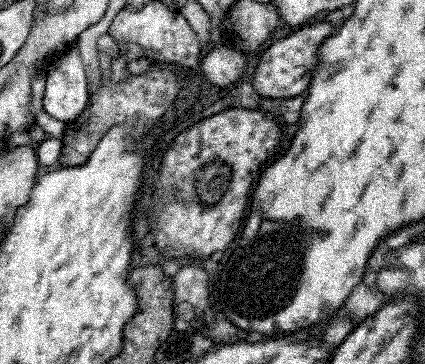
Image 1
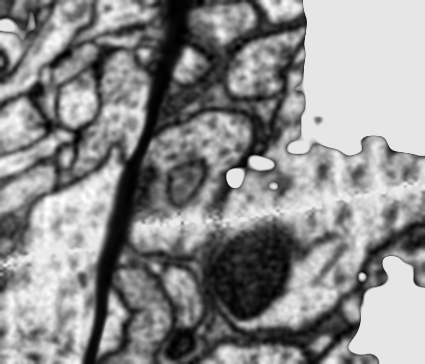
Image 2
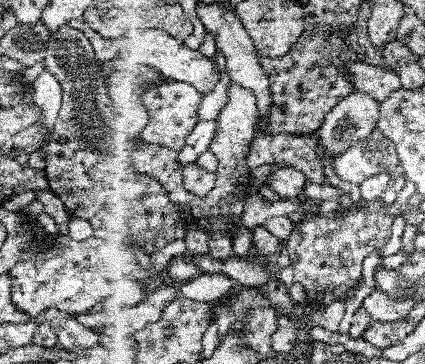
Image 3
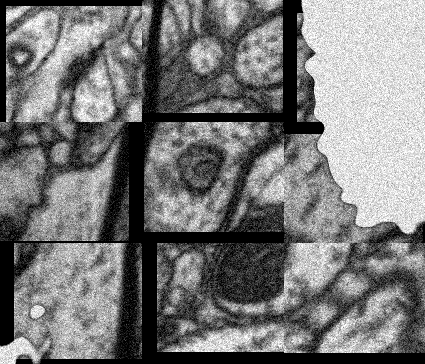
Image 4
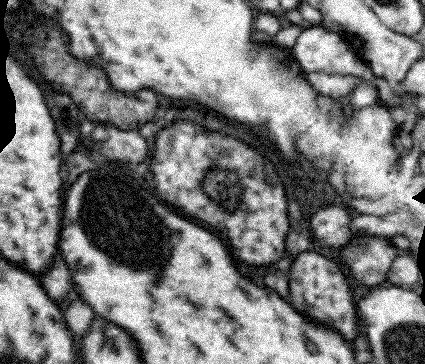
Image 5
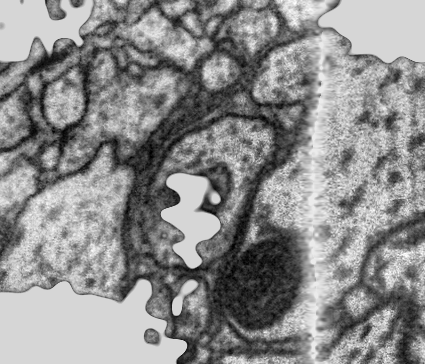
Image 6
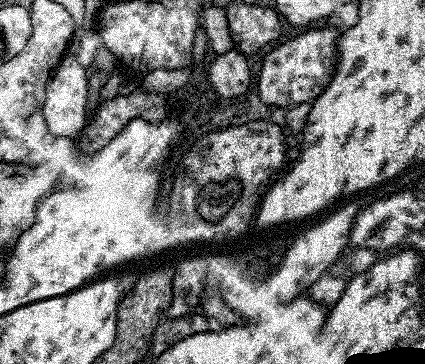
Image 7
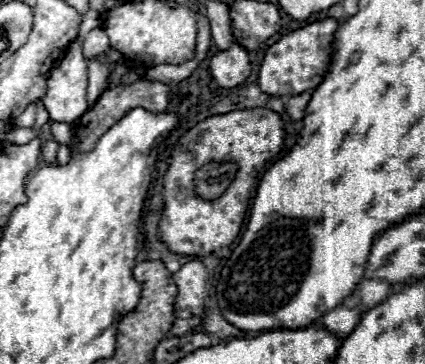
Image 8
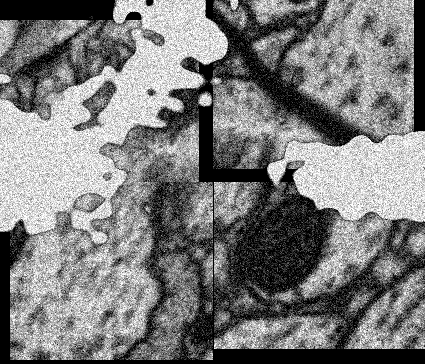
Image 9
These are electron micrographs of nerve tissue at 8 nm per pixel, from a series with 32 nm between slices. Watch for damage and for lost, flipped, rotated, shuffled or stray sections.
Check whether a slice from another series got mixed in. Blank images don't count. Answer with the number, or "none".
3

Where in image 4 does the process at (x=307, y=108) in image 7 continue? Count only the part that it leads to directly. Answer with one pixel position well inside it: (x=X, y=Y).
(x=275, y=97)

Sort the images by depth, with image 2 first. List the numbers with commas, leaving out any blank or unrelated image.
2, 6, 9, 1, 4, 5, 8, 7

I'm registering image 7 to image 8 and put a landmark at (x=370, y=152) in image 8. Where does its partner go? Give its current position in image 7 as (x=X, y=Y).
(x=367, y=159)

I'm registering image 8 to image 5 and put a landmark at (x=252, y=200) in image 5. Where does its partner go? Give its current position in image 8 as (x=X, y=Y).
(x=219, y=149)

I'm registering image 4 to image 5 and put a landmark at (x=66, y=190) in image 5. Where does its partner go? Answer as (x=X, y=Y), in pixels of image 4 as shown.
(x=236, y=317)

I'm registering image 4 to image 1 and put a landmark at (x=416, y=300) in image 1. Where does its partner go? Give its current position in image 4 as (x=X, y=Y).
(x=405, y=287)

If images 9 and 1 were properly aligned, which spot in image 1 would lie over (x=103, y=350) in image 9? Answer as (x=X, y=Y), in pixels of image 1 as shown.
(x=79, y=362)

